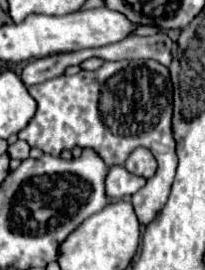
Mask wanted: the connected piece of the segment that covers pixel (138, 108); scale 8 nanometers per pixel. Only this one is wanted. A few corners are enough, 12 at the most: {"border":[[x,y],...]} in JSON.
{"border":[[157,61],[29,87],[19,139],[57,157],[91,147],[109,167],[137,145],[159,169],[133,195],[143,225],[175,177],[173,87]]}

